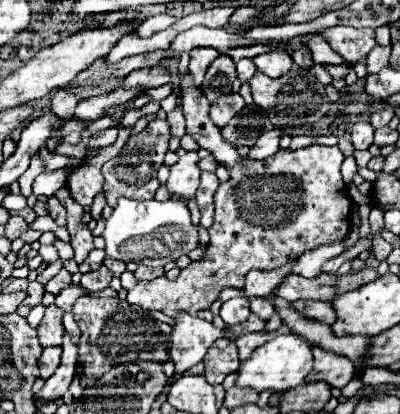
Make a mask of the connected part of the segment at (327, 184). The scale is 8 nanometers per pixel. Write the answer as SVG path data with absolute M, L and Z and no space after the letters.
M189 73L179 75L179 89L181 89L181 111L187 119L187 133L199 143L199 147L209 149L217 161L221 161L227 171L231 173L229 181L221 183L215 193L215 223L209 227L211 241L205 247L205 255L199 261L191 261L185 269L181 269L177 279L167 279L165 275L153 281L137 281L137 285L127 293L127 301L131 305L139 305L145 311L163 311L165 315L173 317L179 309L195 315L199 309L209 309L209 305L217 299L223 287L243 287L245 275L249 269L275 269L287 263L289 257L299 257L301 253L315 249L319 245L341 241L349 233L349 215L351 215L351 199L347 195L347 185L341 177L341 163L343 153L335 147L325 145L311 145L305 149L279 149L273 157L265 161L251 161L241 157L233 145L229 145L221 137L221 129L209 119L209 101L189 81Z

